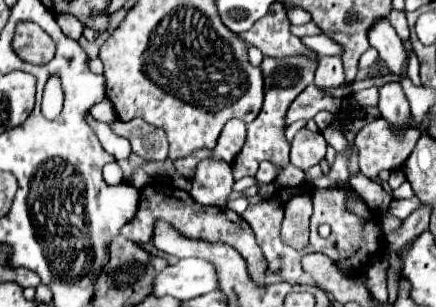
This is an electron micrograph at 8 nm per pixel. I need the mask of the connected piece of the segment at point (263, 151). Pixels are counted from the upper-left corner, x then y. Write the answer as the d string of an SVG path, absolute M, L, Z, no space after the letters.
M290 56L284 60L276 60L276 58L264 58L264 62L260 64L262 72L264 72L264 106L258 114L258 118L248 124L248 138L244 148L240 150L240 154L234 158L232 162L232 170L234 170L234 178L240 180L244 176L256 176L258 172L258 164L262 160L270 160L274 166L278 166L278 170L282 172L288 166L288 152L290 152L290 142L286 140L286 112L290 108L290 104L296 100L296 96L302 94L304 88L308 88L314 82L314 70L316 70L318 62L312 60L304 60L302 56Z

